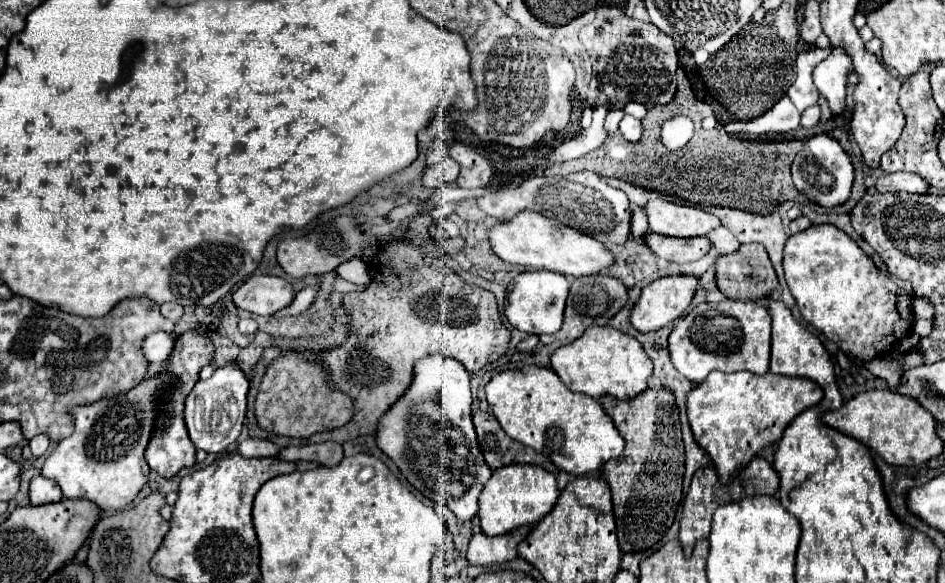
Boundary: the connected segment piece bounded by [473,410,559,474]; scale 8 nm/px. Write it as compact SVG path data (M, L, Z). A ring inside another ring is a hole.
M481 410L473 412L473 424L477 430L479 448L491 470L507 466L511 462L519 462L519 464L537 464L555 474L559 472L549 458L545 458L543 454L535 452L533 448L509 438L491 412L481 412Z

